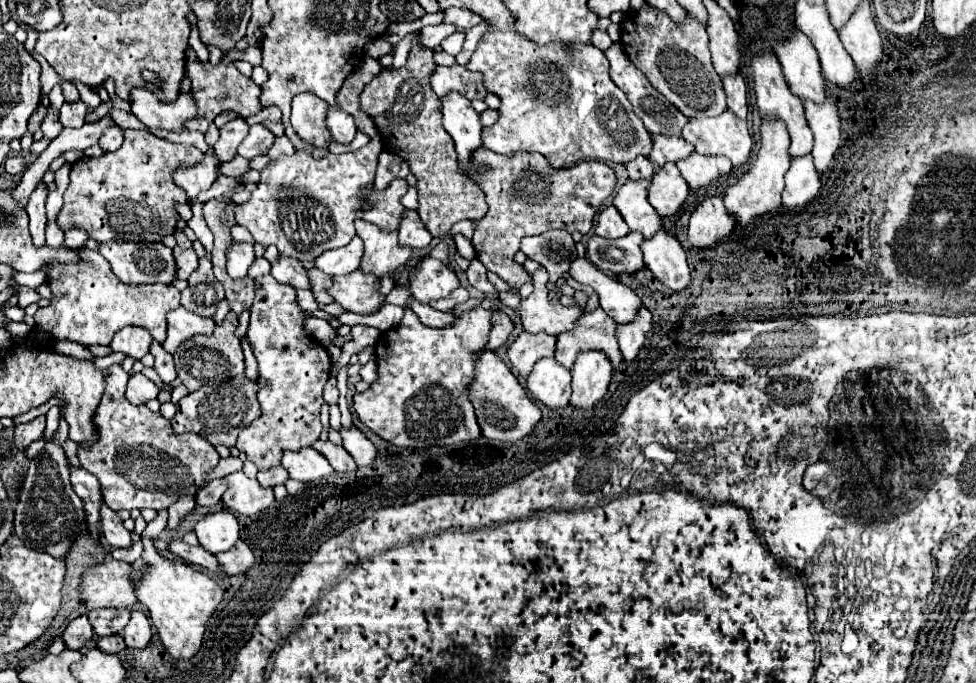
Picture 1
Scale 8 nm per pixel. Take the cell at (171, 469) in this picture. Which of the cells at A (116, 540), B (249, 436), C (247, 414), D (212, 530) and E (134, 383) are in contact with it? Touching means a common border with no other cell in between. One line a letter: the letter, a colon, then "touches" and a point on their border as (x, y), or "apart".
A: touches (109, 507)
B: apart
C: touches (191, 432)
D: apart
E: touches (128, 399)

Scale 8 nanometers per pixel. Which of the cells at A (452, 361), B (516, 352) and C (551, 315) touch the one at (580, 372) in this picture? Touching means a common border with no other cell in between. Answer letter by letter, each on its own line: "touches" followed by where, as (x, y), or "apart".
A: apart
B: apart
C: apart

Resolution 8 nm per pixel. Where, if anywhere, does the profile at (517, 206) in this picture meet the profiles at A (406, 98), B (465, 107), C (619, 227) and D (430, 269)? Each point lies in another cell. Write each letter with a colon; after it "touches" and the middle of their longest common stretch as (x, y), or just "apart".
A: touches (484, 197)
B: touches (472, 160)
C: touches (603, 205)
D: apart

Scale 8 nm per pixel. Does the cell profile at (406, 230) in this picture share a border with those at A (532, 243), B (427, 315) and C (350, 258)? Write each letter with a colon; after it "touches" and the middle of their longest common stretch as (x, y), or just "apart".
A: apart
B: apart
C: apart

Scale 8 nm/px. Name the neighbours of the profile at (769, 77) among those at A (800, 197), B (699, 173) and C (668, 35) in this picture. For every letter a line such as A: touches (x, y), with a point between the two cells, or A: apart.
A: touches (801, 155)
B: apart
C: apart

